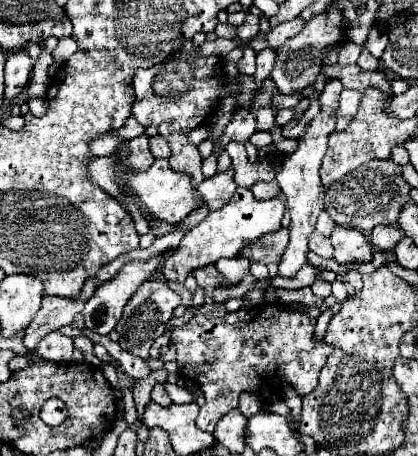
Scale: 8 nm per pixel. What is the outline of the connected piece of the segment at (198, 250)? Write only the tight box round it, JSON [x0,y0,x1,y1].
[162,187,284,281]

